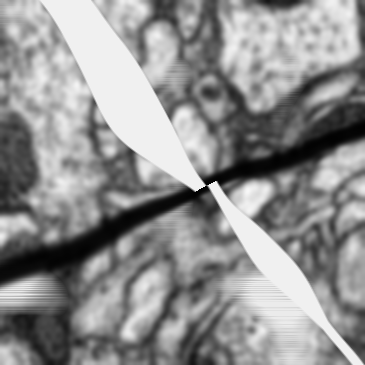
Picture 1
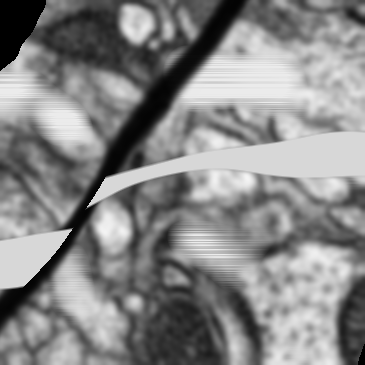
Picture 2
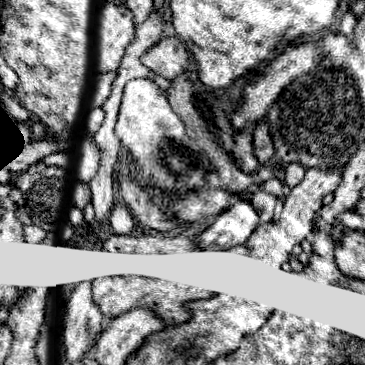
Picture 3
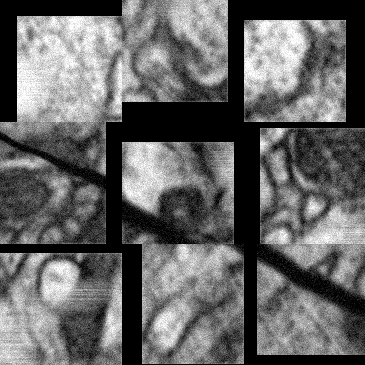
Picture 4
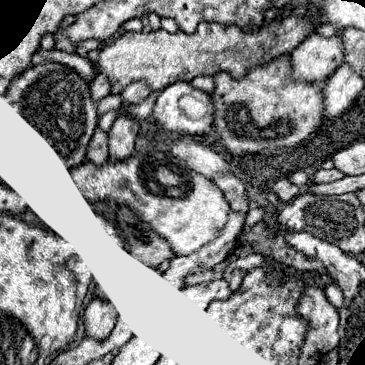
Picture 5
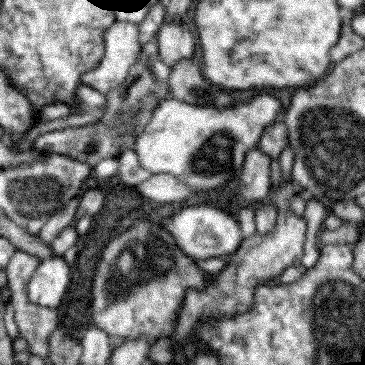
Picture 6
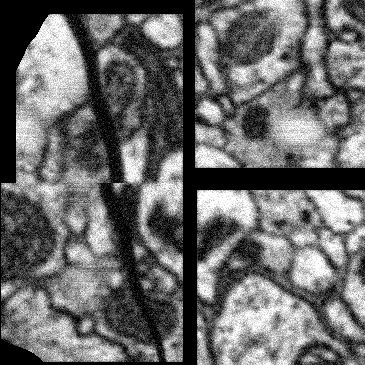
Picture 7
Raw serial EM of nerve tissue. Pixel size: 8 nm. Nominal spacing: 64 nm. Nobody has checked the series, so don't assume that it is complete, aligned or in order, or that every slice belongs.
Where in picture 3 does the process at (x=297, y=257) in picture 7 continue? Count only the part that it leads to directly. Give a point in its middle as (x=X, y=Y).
(x=169, y=59)

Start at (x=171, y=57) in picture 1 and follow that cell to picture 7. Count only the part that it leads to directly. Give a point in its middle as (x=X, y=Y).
(x=341, y=214)

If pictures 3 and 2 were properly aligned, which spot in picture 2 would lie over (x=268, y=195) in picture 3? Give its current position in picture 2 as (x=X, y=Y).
(x=126, y=264)

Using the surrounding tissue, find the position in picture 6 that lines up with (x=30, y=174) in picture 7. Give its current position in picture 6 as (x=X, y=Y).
(x=273, y=340)

